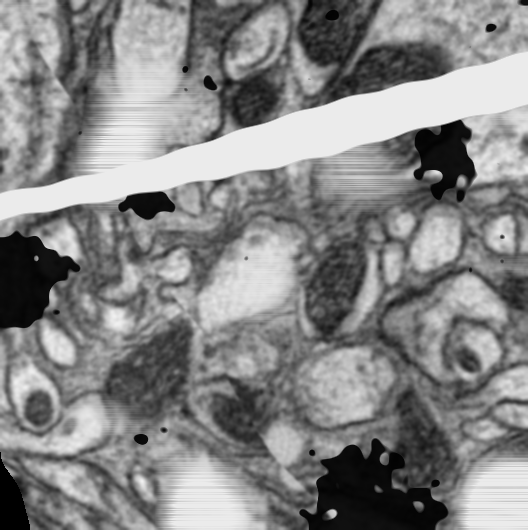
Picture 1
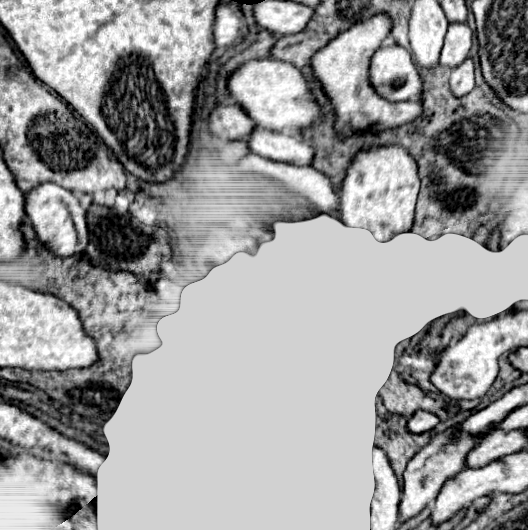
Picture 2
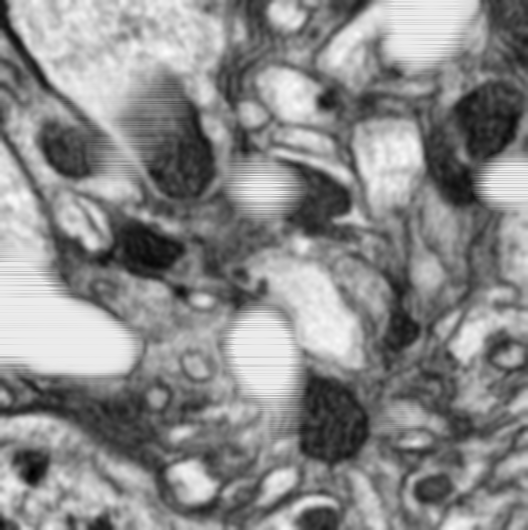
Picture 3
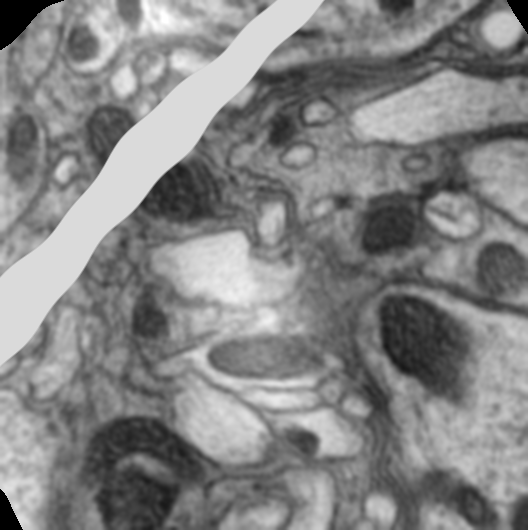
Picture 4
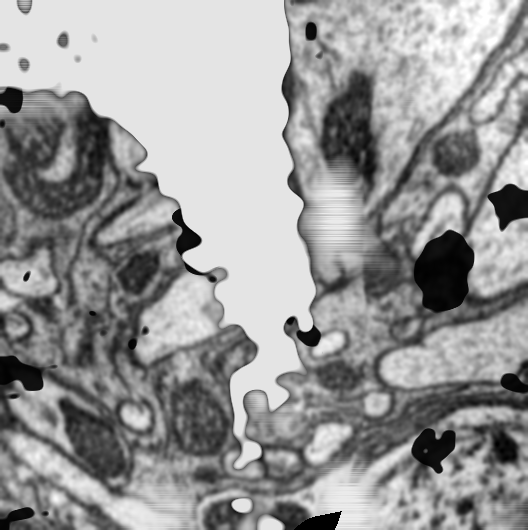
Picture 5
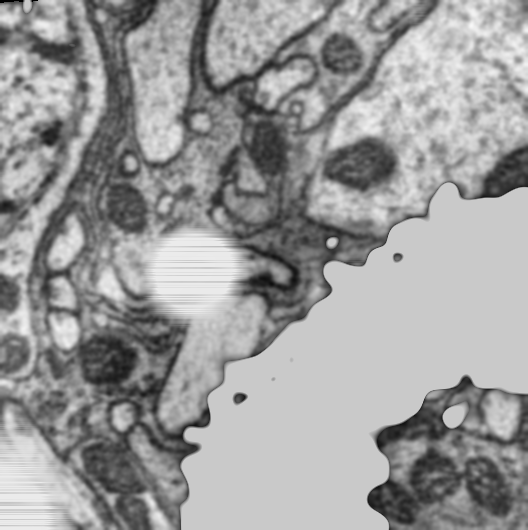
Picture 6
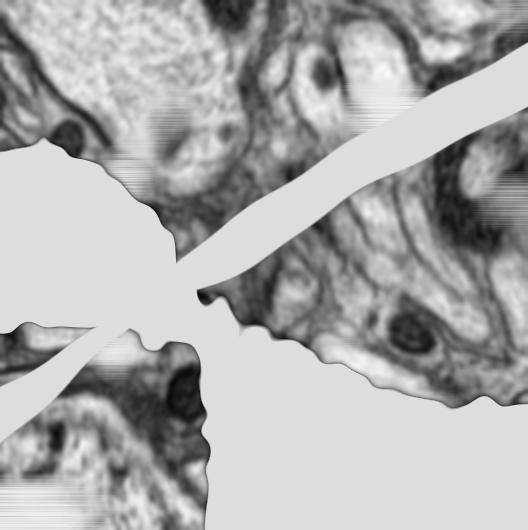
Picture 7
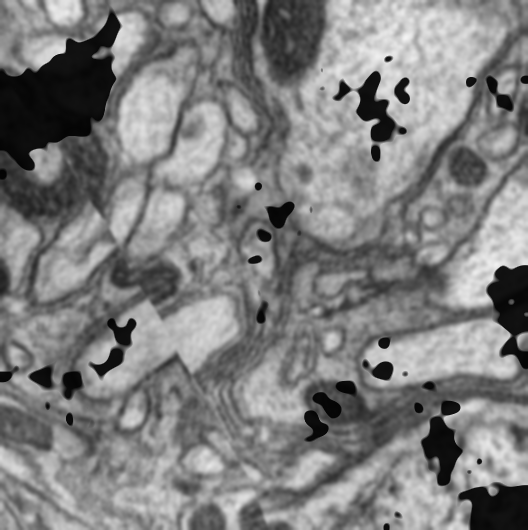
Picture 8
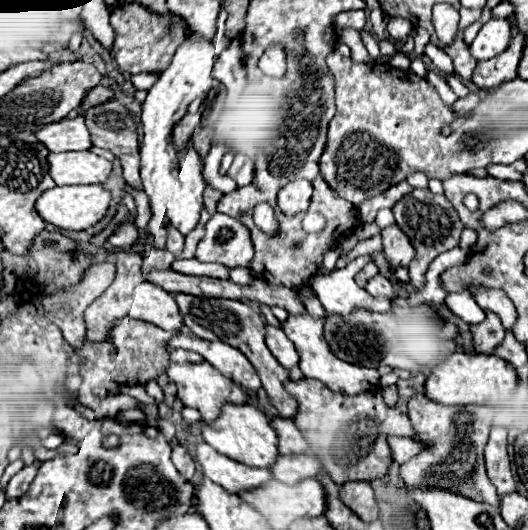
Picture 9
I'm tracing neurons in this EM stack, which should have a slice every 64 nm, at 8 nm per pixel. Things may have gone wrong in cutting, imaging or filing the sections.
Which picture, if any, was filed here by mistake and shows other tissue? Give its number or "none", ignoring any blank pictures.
9

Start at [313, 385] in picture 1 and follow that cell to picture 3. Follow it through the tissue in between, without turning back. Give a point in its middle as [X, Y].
[389, 154]

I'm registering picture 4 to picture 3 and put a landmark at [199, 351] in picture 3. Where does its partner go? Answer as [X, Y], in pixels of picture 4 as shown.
[304, 164]

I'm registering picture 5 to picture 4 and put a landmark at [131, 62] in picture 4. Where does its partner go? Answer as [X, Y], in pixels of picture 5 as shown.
[268, 478]

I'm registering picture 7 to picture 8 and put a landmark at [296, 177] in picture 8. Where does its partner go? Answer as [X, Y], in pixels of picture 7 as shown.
[232, 137]

